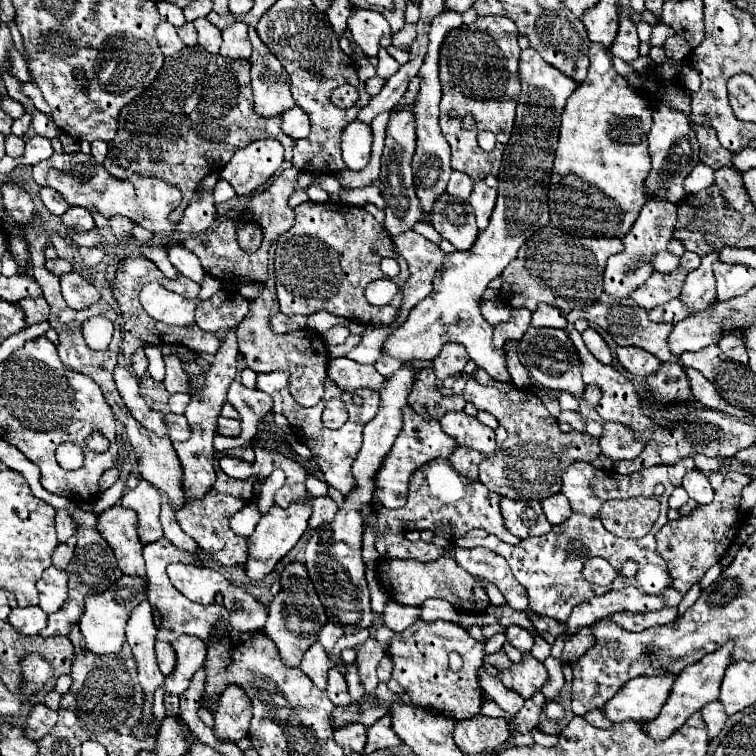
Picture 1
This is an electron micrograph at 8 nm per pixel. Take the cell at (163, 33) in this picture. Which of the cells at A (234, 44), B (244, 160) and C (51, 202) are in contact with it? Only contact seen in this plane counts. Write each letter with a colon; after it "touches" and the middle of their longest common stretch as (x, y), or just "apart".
A: apart
B: apart
C: apart

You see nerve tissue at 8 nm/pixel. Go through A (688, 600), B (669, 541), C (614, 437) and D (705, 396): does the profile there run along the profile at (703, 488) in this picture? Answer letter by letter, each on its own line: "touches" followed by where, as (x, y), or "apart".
A: apart
B: touches (711, 501)
C: apart
D: apart

